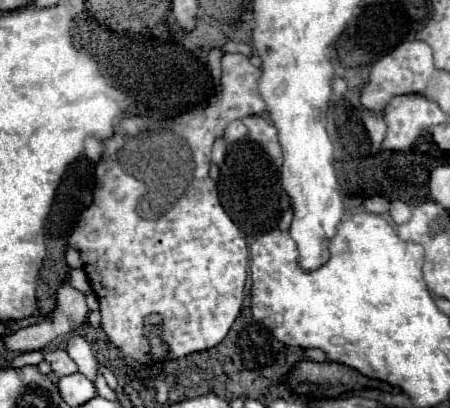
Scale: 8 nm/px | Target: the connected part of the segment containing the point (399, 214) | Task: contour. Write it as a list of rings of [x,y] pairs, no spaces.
[[[394,201],[388,213],[390,213],[390,217],[394,219],[394,223],[396,223],[396,225],[400,225],[400,223],[408,221],[408,217],[412,215],[410,205],[406,205],[406,203],[402,203],[402,201]]]

